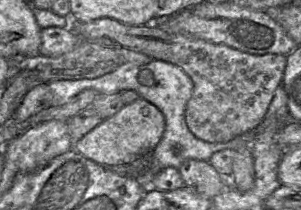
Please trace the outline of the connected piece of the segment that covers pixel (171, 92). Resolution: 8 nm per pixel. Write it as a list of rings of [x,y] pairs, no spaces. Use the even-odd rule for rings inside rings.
[[[152,60],[144,65],[126,63],[112,72],[92,79],[55,80],[48,83],[50,88],[50,107],[64,105],[71,98],[85,89],[93,89],[98,94],[113,94],[124,90],[135,91],[140,98],[147,100],[156,106],[165,117],[165,130],[161,140],[152,150],[151,165],[144,173],[138,174],[137,181],[143,187],[145,193],[154,190],[152,181],[157,173],[167,167],[178,169],[186,159],[197,159],[209,161],[210,157],[217,151],[233,149],[240,151],[246,147],[250,148],[250,136],[236,136],[230,141],[210,143],[198,139],[188,128],[185,120],[185,109],[187,102],[193,93],[193,81],[185,71],[177,65],[162,60]],[[180,146],[181,151],[176,154],[173,147]]]

